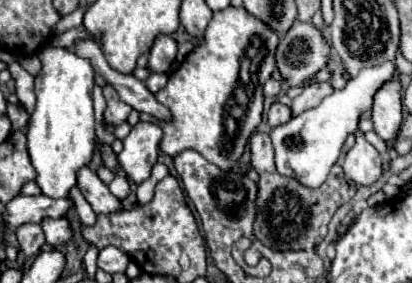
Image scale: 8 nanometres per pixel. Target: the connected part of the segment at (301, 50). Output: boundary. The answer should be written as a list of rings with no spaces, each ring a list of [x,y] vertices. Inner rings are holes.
[[[297,20],[297,24],[293,24],[291,30],[287,30],[285,36],[281,36],[281,40],[279,40],[277,68],[279,68],[281,76],[285,78],[285,82],[289,84],[289,88],[293,88],[293,86],[299,86],[303,80],[317,76],[319,70],[327,68],[329,56],[331,56],[331,46],[325,40],[321,28],[313,26],[311,22],[299,22]]]

